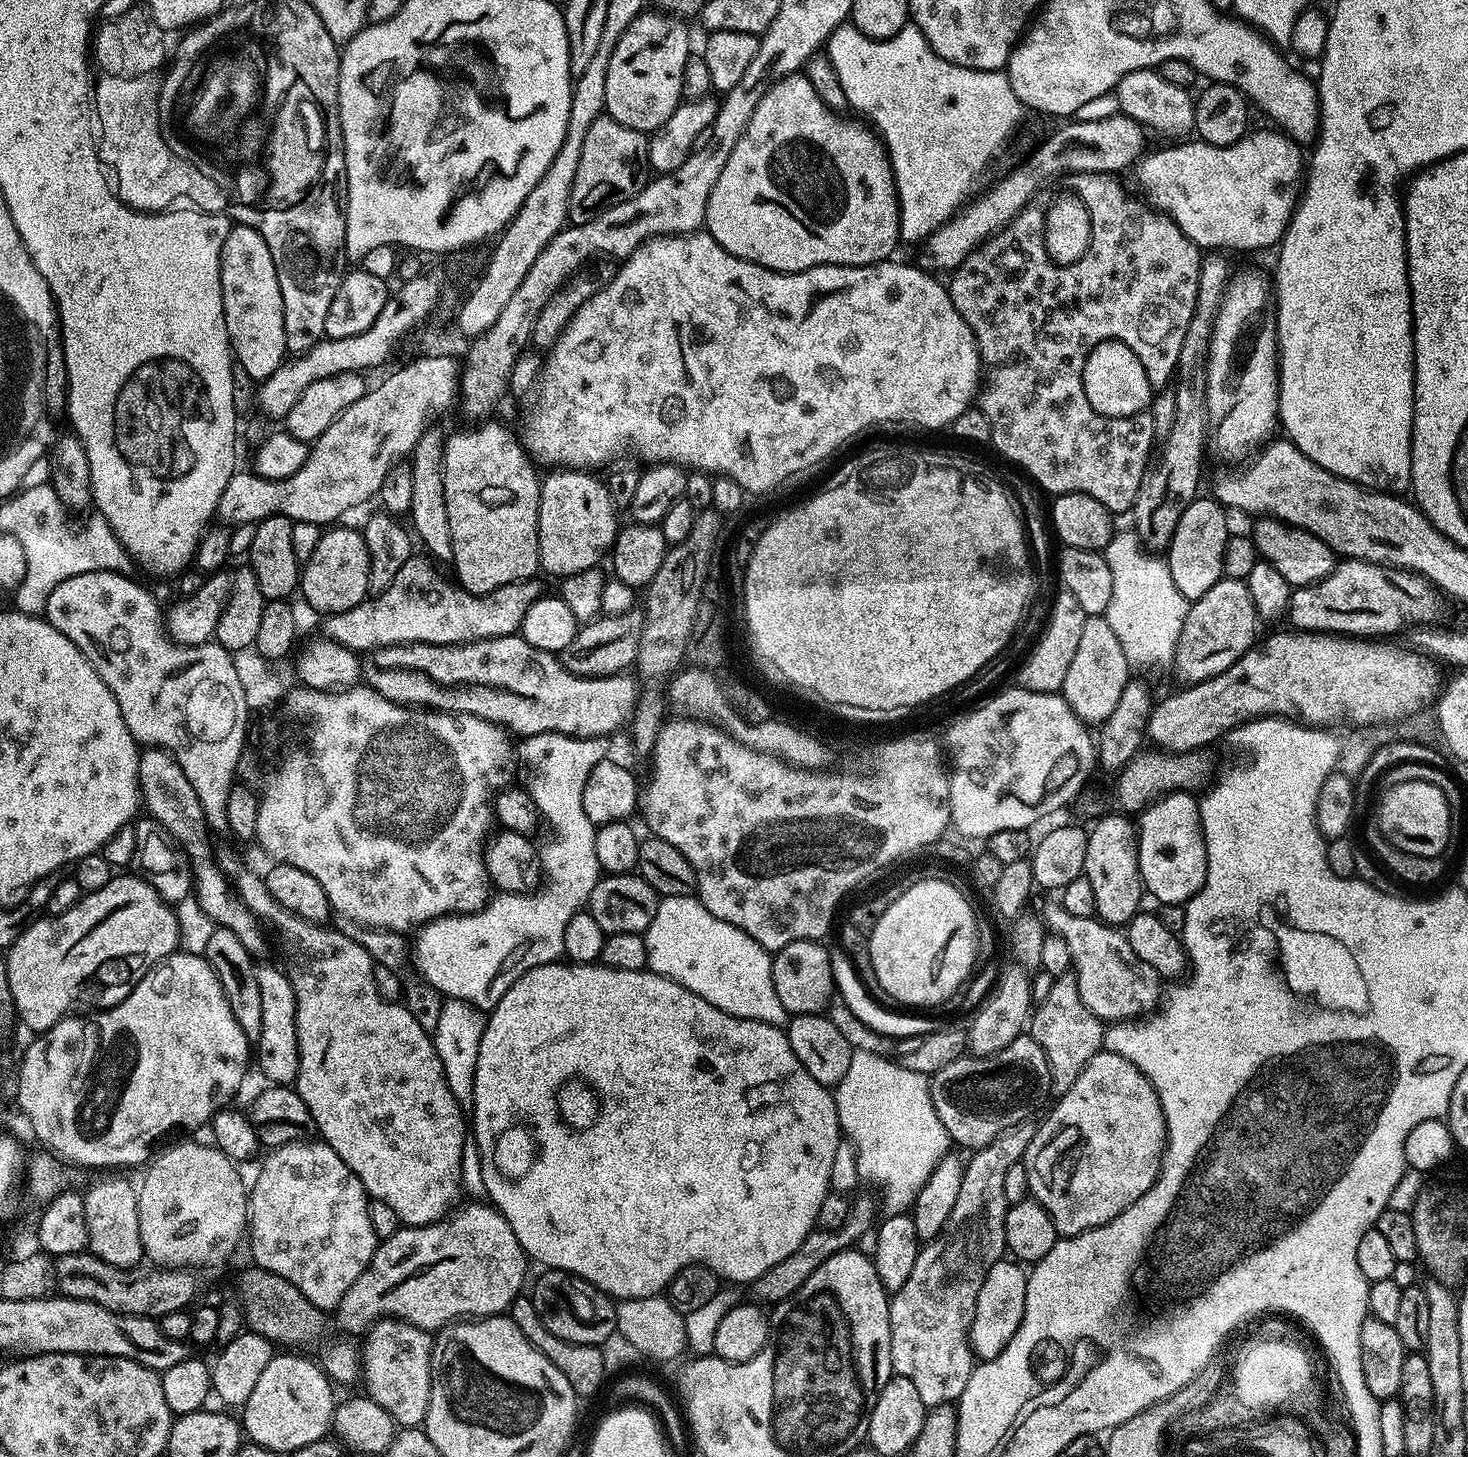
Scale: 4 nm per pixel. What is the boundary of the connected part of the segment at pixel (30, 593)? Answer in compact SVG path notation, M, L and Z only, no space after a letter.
M69 505L56 506L56 534L40 534L40 544L22 546L26 554L26 578L14 589L15 611L40 616L54 586L66 582L66 578L87 572L120 572L123 576L132 576L138 568L136 560L120 545L103 516L92 514L83 524L80 520L72 520L70 513Z

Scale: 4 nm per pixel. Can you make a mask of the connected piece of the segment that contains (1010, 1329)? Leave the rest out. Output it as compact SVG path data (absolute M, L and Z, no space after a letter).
M1001 1258L986 1274L982 1290L978 1290L978 1302L974 1306L974 1322L969 1332L972 1351L980 1360L993 1360L1000 1354L1006 1342L1014 1338L1014 1330L1022 1322L1026 1310L1026 1282L1028 1272L1015 1259Z

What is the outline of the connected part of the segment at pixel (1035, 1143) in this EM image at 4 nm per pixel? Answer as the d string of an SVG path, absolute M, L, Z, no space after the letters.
M1107 1050L1096 1052L1094 1058L1090 1058L1090 1062L1086 1062L1082 1072L1078 1074L1078 1078L1074 1078L1070 1090L1066 1090L1066 1094L1059 1096L1055 1103L1052 1113L1037 1126L1036 1133L1034 1131L1031 1133L1024 1149L1022 1163L1026 1166L1026 1178L1028 1179L1028 1191L1031 1199L1040 1203L1050 1214L1057 1233L1061 1237L1077 1236L1086 1230L1110 1222L1110 1218L1118 1218L1118 1214L1122 1214L1122 1210L1126 1210L1134 1202L1138 1202L1138 1198L1142 1198L1142 1194L1146 1194L1146 1190L1150 1190L1150 1186L1154 1186L1160 1173L1160 1163L1164 1161L1164 1145L1168 1142L1168 1131L1160 1099L1152 1088L1152 1084L1140 1073L1138 1066L1134 1066L1134 1062Z

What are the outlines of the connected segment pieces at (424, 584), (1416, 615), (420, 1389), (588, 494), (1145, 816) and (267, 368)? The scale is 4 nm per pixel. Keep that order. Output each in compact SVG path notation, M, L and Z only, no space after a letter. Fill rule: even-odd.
M412 555L386 590L369 595L350 610L331 613L325 619L323 635L357 654L399 644L473 644L475 640L517 635L526 610L542 595L539 579L533 578L475 596L444 581L434 567L427 555Z
M1346 558L1337 563L1326 579L1293 589L1287 613L1297 631L1373 636L1392 632L1430 615L1434 595L1430 583L1413 572Z
M387 1319L372 1325L366 1339L362 1344L362 1378L368 1382L367 1395L394 1417L400 1428L421 1427L432 1393L433 1337L404 1320Z
M564 466L549 472L552 473L540 481L540 567L555 578L563 578L597 567L599 560L609 555L618 531L618 509L610 498L607 483L592 476L596 474L591 471Z
M1191 791L1169 792L1167 796L1162 796L1158 800L1152 801L1138 816L1138 843L1140 846L1140 878L1149 897L1153 896L1160 904L1181 904L1185 905L1188 899L1204 885L1206 878L1206 842L1204 841L1204 827L1200 825L1200 806L1197 797Z
M236 224L230 229L220 255L220 285L222 286L222 302L226 318L226 334L230 338L232 355L239 371L241 368L254 382L270 378L274 374L274 370L278 370L284 363L288 347L286 346L282 290L278 286L274 258L270 254L270 246L266 246L266 242L258 230L245 224Z

